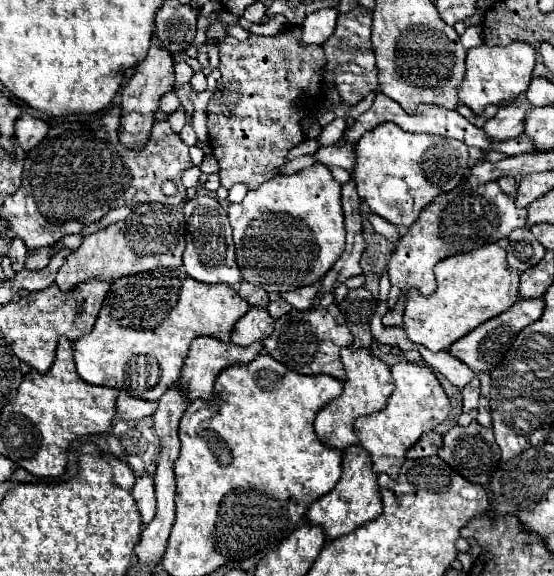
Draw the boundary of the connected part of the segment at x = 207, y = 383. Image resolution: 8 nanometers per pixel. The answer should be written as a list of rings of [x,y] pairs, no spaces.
[[[198,336],[198,338],[192,340],[188,358],[184,362],[184,368],[182,368],[182,374],[180,374],[180,386],[182,386],[182,390],[188,392],[190,400],[210,398],[212,390],[214,390],[214,380],[216,380],[216,376],[222,368],[226,368],[234,362],[248,364],[260,352],[262,352],[262,342],[254,342],[250,346],[238,346],[238,344],[232,344],[232,342],[222,342],[222,340],[212,338],[212,336]]]

